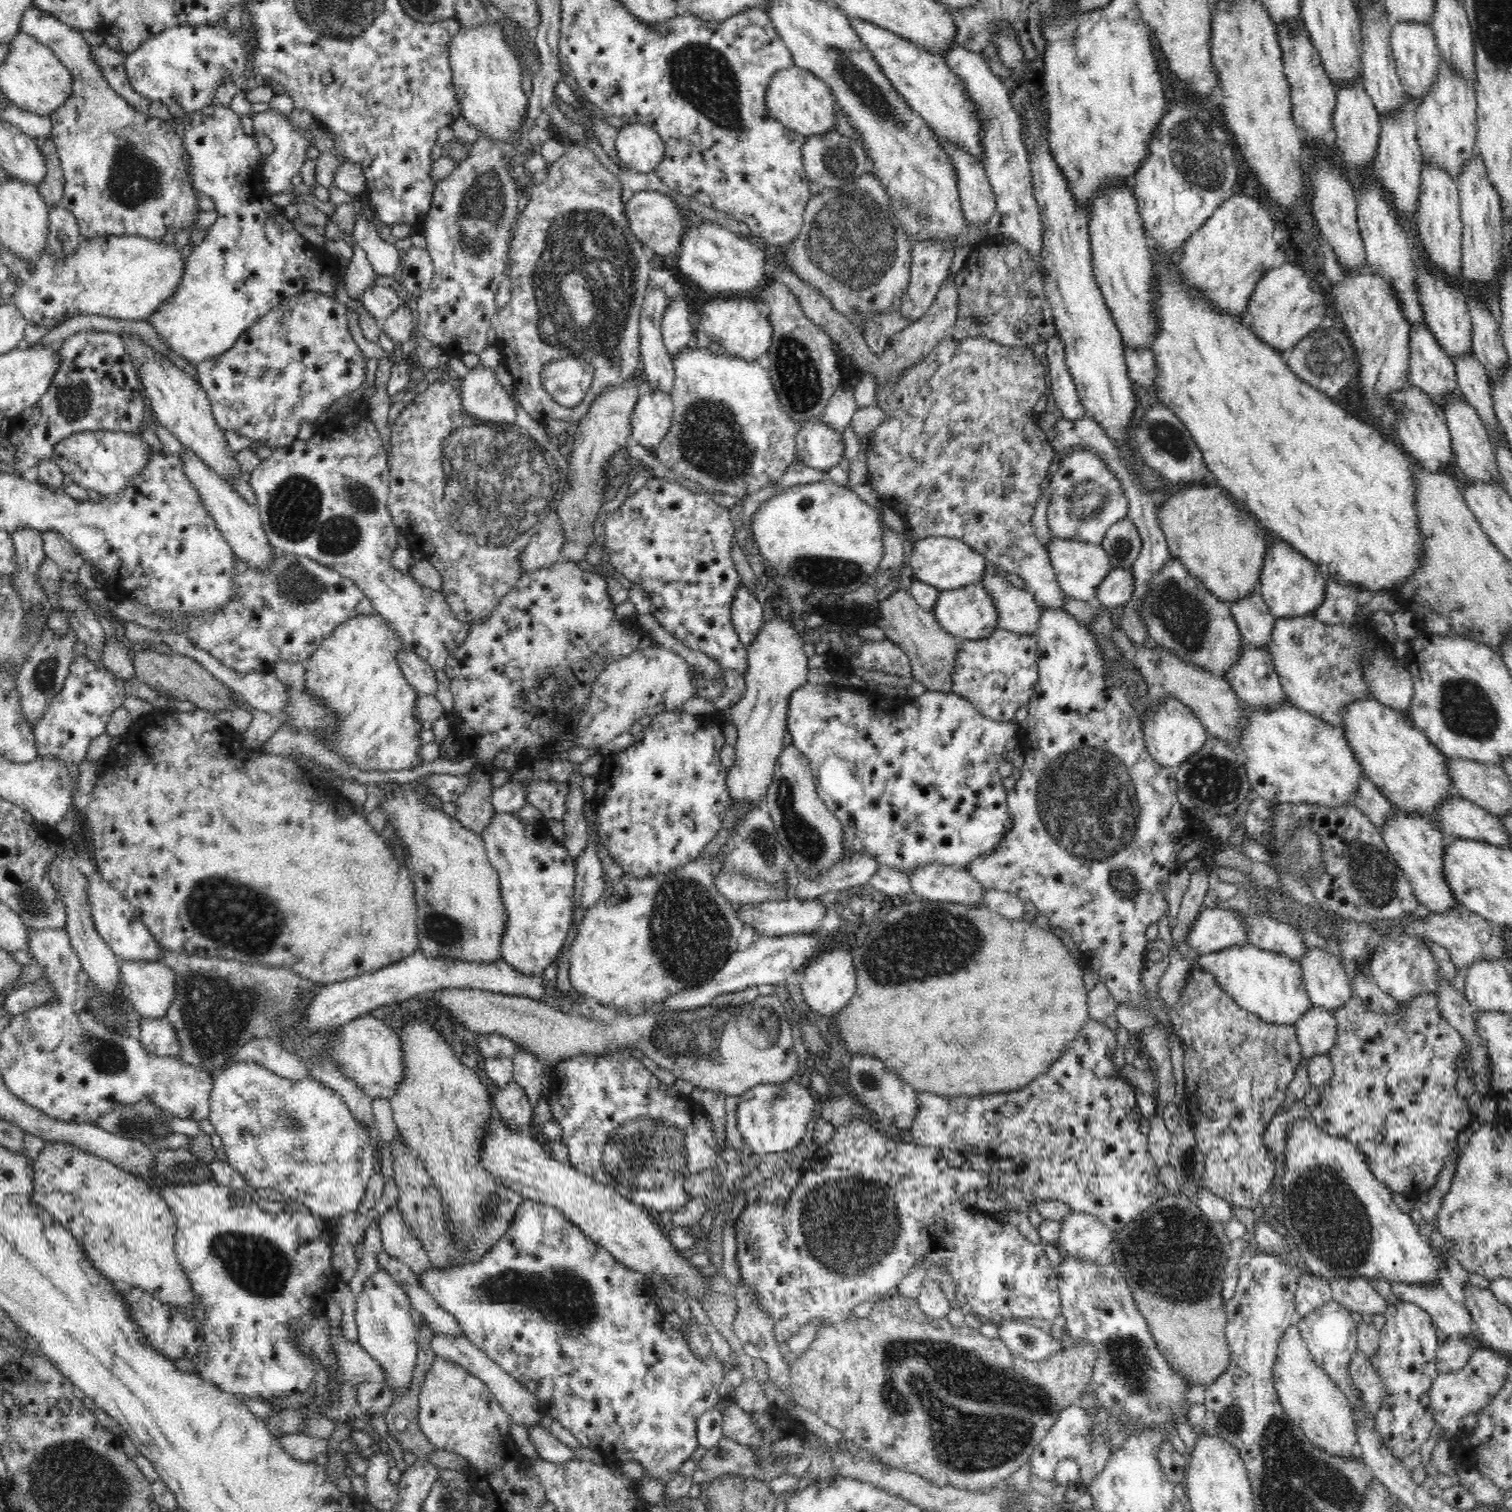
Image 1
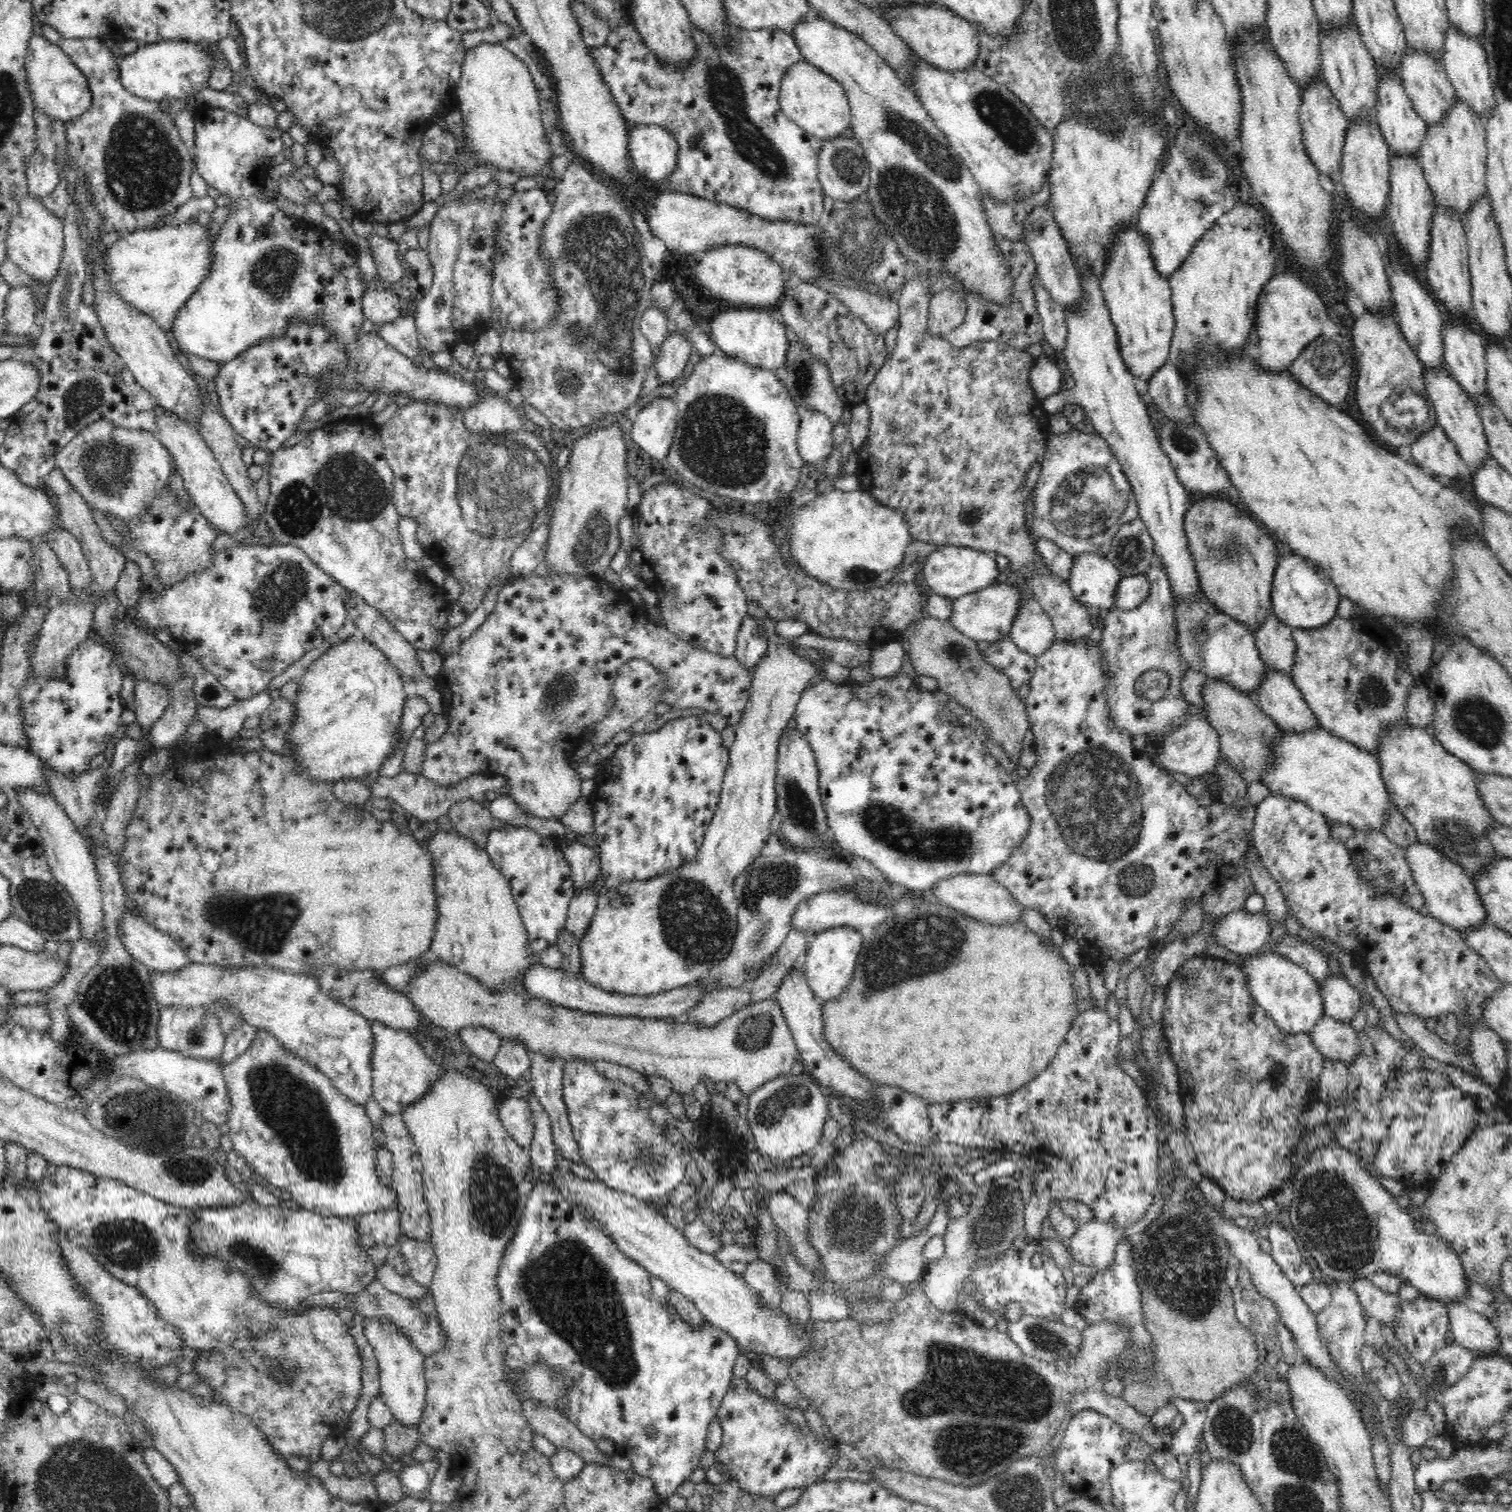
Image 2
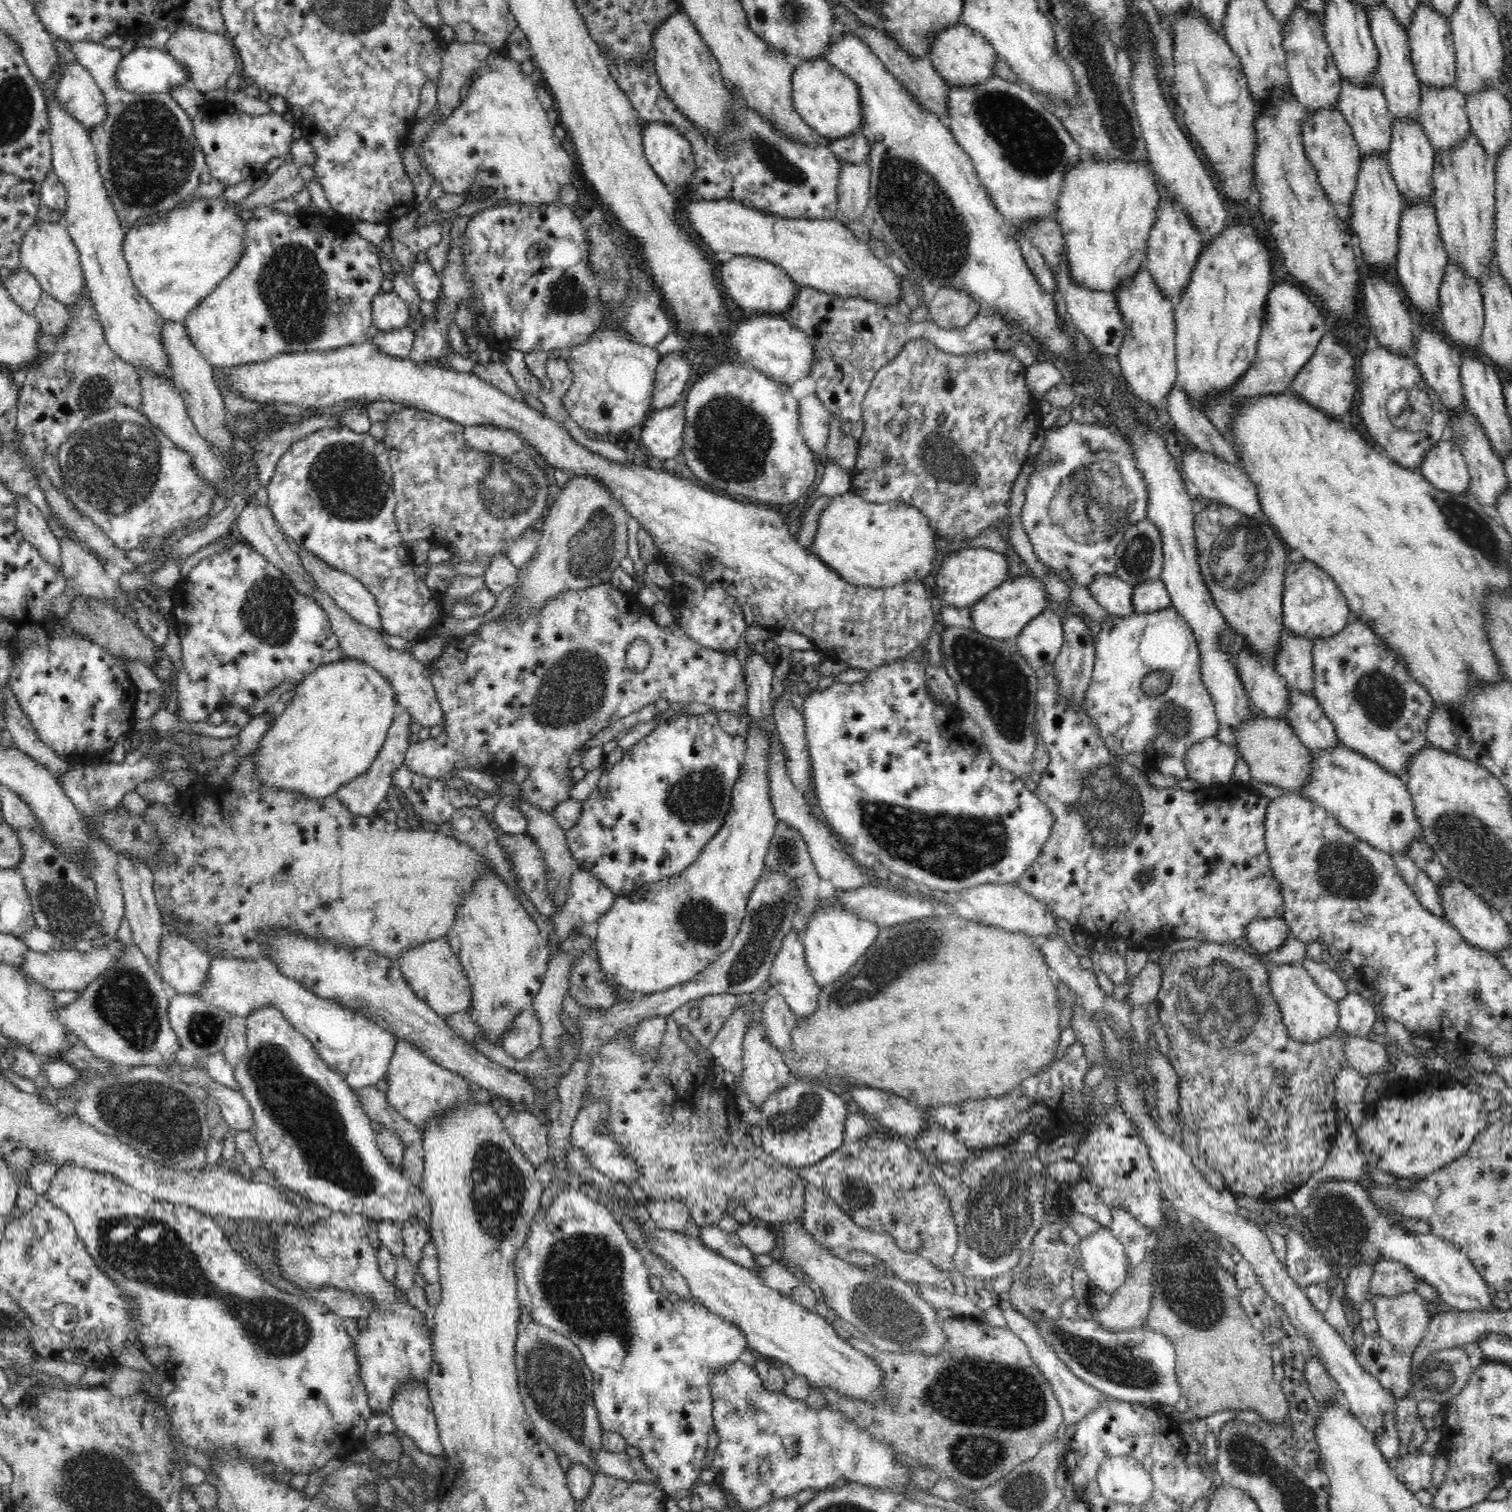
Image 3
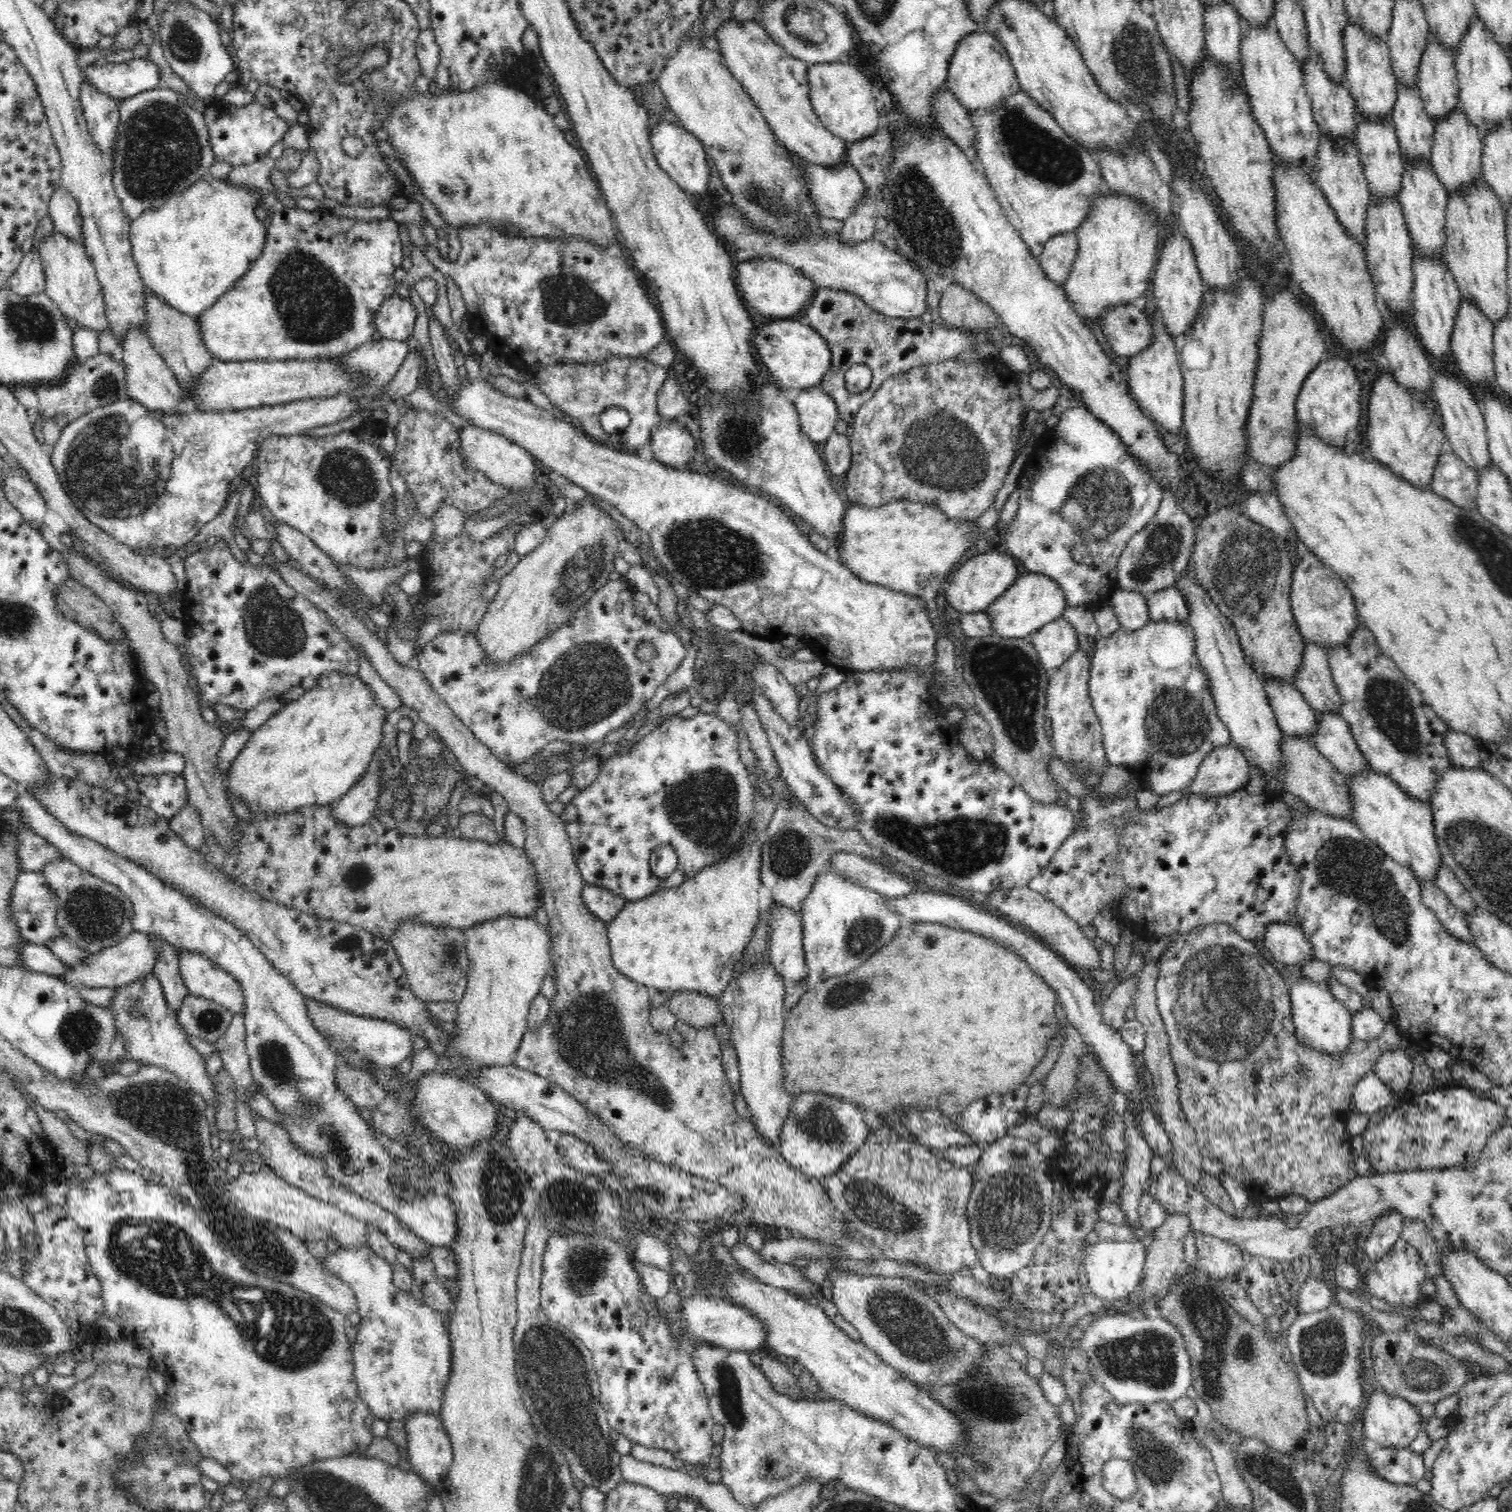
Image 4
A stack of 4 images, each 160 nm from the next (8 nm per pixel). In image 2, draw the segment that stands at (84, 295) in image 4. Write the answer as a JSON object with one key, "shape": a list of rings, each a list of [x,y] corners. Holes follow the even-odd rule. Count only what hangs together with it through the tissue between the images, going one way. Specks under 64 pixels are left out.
{"shape":[[[26,195],[19,202],[17,213],[13,214],[13,219],[9,222],[5,240],[7,258],[32,278],[49,283],[60,270],[64,241],[62,221],[36,195]]]}

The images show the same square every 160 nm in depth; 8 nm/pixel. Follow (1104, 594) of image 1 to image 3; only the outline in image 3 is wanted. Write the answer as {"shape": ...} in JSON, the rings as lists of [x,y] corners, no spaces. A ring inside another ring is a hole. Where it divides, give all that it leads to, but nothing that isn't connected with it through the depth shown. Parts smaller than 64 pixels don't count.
{"shape":[[[1163,579],[1144,581],[1133,586],[1133,609],[1136,613],[1149,613],[1172,605],[1171,596]]]}

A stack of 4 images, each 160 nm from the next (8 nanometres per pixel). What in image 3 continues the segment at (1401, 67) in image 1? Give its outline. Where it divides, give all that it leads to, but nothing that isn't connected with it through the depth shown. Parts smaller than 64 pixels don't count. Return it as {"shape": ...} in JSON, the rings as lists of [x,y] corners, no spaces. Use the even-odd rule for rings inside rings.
{"shape":[[[1421,83],[1419,123],[1422,125],[1424,133],[1428,135],[1436,153],[1449,151],[1452,147],[1463,143],[1469,132],[1472,131],[1465,104],[1465,96],[1455,84],[1438,89],[1438,87],[1426,87],[1426,84]]]}

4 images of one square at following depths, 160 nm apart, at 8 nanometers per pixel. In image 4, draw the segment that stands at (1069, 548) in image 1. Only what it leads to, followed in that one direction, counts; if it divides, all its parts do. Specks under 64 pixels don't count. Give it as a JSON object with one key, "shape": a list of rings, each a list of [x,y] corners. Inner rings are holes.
{"shape":[[[1118,588],[1110,597],[1109,605],[1113,608],[1124,631],[1137,631],[1151,620],[1146,597],[1142,593]]]}

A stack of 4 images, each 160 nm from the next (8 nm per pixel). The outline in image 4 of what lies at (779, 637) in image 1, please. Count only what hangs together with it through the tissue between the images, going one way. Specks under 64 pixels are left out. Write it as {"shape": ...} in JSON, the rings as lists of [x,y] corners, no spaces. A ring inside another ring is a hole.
{"shape":[[[756,813],[752,815],[747,835],[739,849],[730,853],[730,859],[702,868],[698,875],[680,884],[678,888],[657,890],[642,900],[627,901],[608,923],[611,960],[630,980],[662,992],[696,991],[719,999],[733,979],[735,964],[741,959],[743,948],[749,943],[759,922],[758,890],[761,882],[762,842],[754,828]]]}

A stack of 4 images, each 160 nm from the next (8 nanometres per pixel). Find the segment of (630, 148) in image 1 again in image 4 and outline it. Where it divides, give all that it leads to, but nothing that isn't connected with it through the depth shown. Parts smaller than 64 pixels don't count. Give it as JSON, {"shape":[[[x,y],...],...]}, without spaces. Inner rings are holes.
{"shape":[[[657,120],[651,127],[650,142],[660,168],[691,197],[703,194],[708,188],[712,188],[710,169],[706,164],[708,155],[702,141],[690,131],[666,120]]]}

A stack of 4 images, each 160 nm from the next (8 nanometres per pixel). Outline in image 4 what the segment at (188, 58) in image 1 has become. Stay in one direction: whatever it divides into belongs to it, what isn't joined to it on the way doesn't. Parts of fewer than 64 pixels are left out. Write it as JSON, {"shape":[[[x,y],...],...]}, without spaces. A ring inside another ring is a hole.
{"shape":[[[148,57],[132,58],[120,63],[90,64],[84,75],[98,91],[118,101],[158,88],[160,68]]]}

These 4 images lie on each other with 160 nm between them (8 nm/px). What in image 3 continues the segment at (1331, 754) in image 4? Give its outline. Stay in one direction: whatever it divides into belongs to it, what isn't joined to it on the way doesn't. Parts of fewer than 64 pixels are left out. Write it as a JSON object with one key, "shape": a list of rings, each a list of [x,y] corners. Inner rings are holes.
{"shape":[[[1289,690],[1289,711],[1285,719],[1312,752],[1325,751],[1341,743],[1333,721],[1309,692]]]}

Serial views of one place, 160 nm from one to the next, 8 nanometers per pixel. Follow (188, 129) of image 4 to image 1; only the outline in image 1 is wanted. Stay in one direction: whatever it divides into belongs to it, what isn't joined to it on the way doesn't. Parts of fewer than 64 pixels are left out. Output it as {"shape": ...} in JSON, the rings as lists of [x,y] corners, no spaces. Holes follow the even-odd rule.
{"shape":[[[32,4],[22,14],[20,31],[51,48],[73,76],[70,96],[49,117],[52,125],[51,138],[56,145],[66,179],[60,204],[76,217],[79,234],[85,239],[116,235],[159,240],[168,232],[177,233],[182,228],[190,226],[195,229],[209,229],[217,220],[217,211],[203,211],[198,205],[197,193],[190,184],[189,173],[184,163],[185,148],[181,136],[172,127],[171,122],[138,112],[112,90],[107,78],[104,78],[94,62],[90,44],[85,42],[82,34],[59,21],[54,15]]]}

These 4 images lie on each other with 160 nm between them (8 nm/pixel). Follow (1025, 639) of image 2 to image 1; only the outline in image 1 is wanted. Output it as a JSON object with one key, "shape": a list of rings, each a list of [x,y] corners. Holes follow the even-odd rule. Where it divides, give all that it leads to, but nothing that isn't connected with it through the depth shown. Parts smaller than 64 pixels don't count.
{"shape":[[[986,565],[983,570],[981,581],[984,588],[992,597],[994,606],[997,608],[998,624],[997,626],[1014,633],[1036,636],[1038,630],[1041,610],[1034,598],[1034,595],[1028,590],[1022,590],[1014,587],[1002,574],[1002,567]]]}

